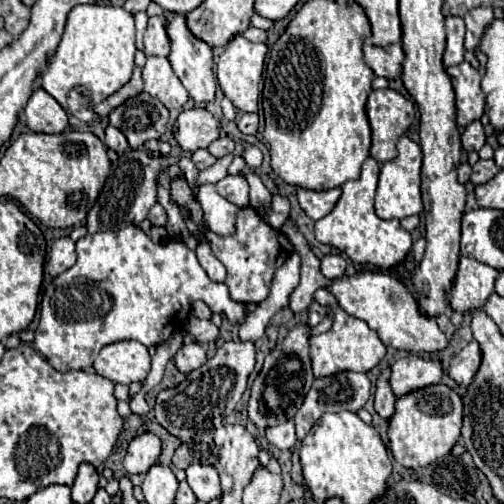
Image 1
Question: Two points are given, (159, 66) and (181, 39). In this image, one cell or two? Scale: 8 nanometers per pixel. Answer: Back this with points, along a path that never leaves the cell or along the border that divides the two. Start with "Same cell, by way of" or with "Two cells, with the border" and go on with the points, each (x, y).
Two cells, with the border (168, 58), (170, 60), (174, 73), (176, 73), (178, 79), (180, 79), (180, 81), (182, 82), (182, 85), (186, 88), (189, 98)

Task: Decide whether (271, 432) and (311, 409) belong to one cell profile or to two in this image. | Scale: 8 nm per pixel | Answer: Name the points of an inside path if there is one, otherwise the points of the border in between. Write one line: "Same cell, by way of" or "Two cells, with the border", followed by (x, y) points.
Two cells, with the border (291, 452), (291, 450), (294, 448), (294, 445), (297, 443), (296, 426), (294, 418)

